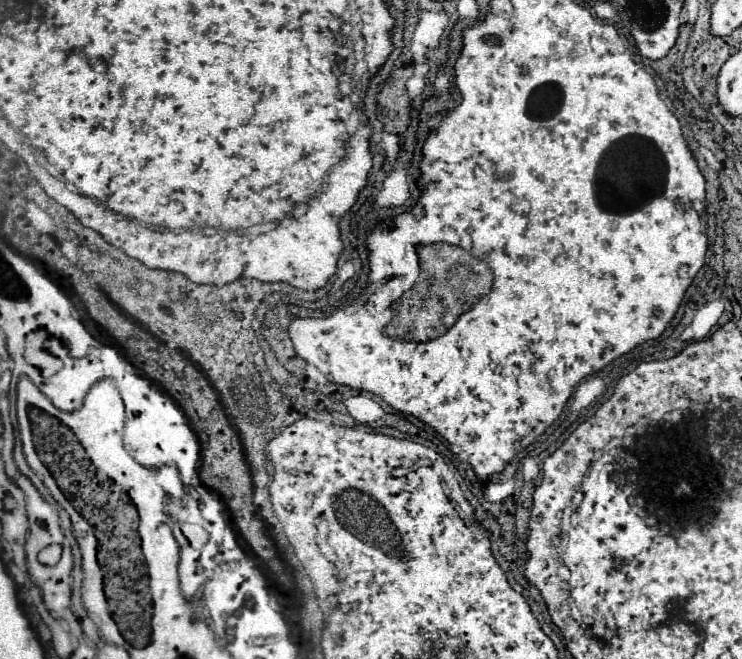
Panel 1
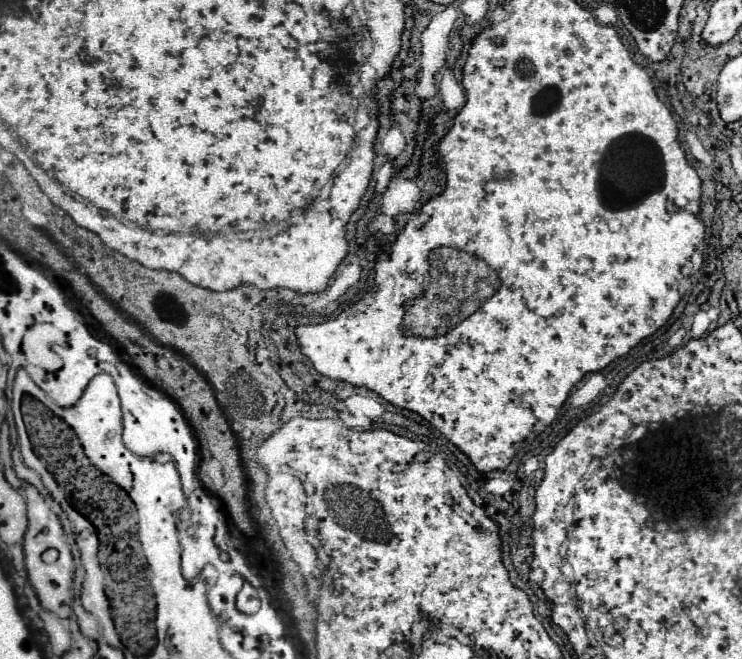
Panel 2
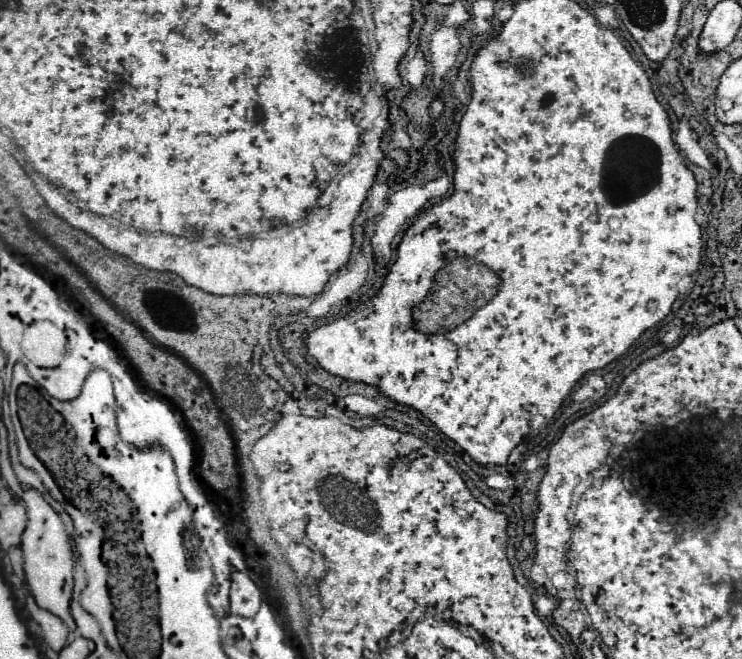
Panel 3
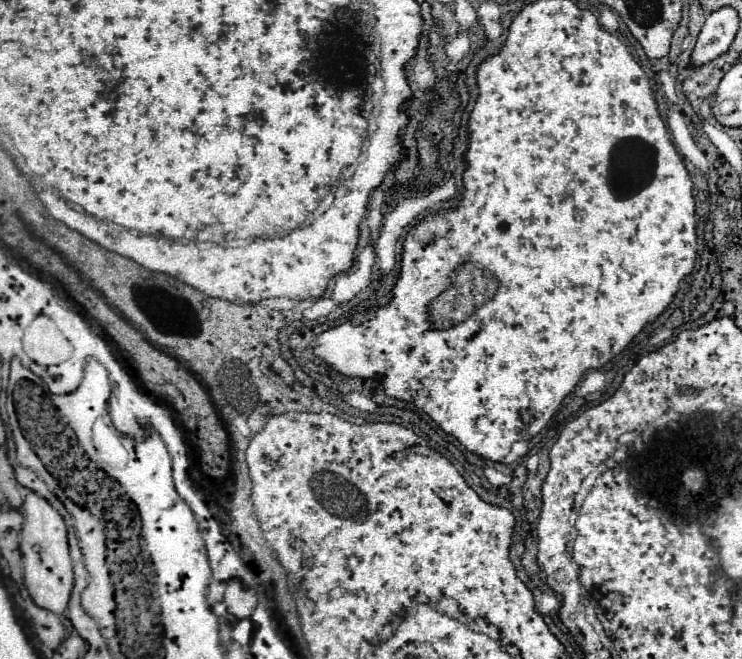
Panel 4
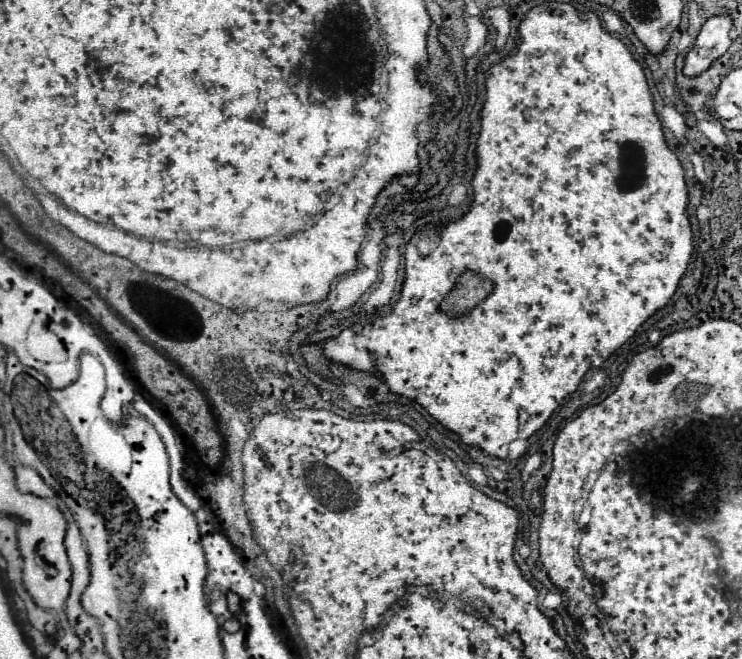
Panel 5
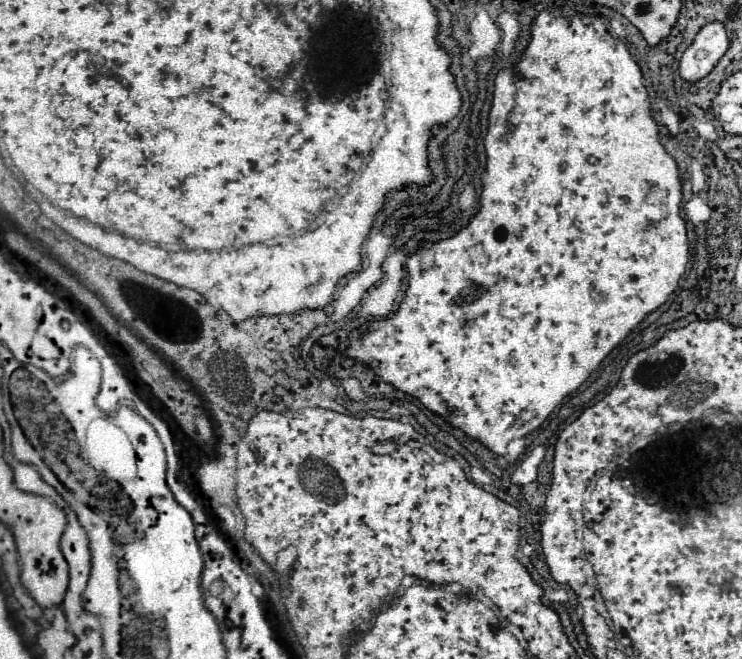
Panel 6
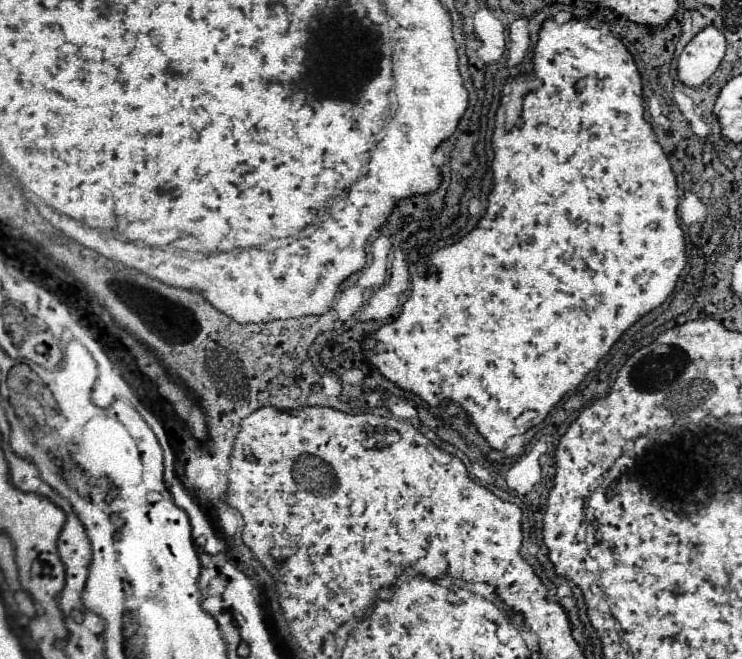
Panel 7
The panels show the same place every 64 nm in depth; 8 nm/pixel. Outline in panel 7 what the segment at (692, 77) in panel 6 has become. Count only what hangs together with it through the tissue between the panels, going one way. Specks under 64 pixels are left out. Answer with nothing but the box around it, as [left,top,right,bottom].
[678,26,724,86]

